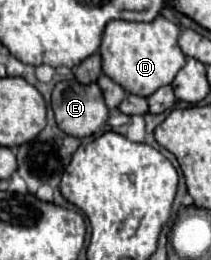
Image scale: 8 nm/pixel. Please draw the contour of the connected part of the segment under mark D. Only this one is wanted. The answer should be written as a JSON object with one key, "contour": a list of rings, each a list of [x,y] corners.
{"contour":[[[157,16],[151,22],[127,22],[127,20],[111,20],[105,26],[101,40],[101,58],[103,72],[113,78],[127,92],[137,96],[151,96],[161,86],[173,82],[175,74],[185,66],[187,58],[181,52],[177,38],[181,30],[175,22],[165,16]]]}

